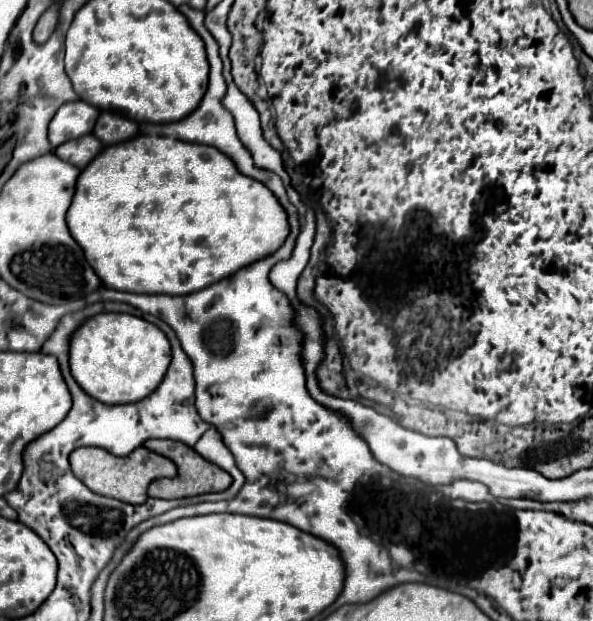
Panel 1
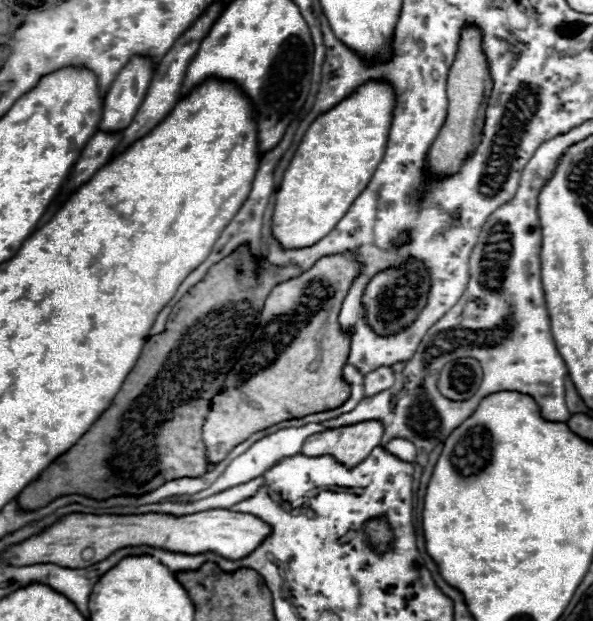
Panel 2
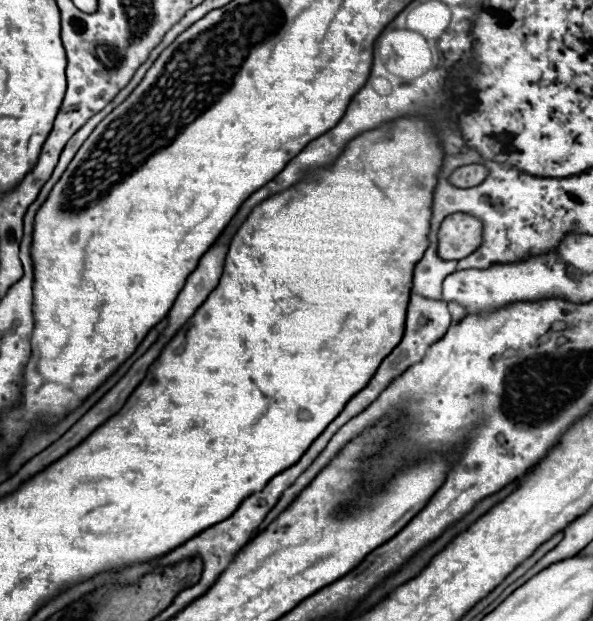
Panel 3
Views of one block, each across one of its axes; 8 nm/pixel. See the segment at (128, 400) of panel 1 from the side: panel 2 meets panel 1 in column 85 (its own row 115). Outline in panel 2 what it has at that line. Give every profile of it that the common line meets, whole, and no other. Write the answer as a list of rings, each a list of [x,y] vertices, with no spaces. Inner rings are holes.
[[[368,82],[358,88],[356,96],[310,124],[276,192],[272,236],[284,250],[308,248],[320,242],[344,218],[384,156],[392,108],[392,88],[386,82]]]

